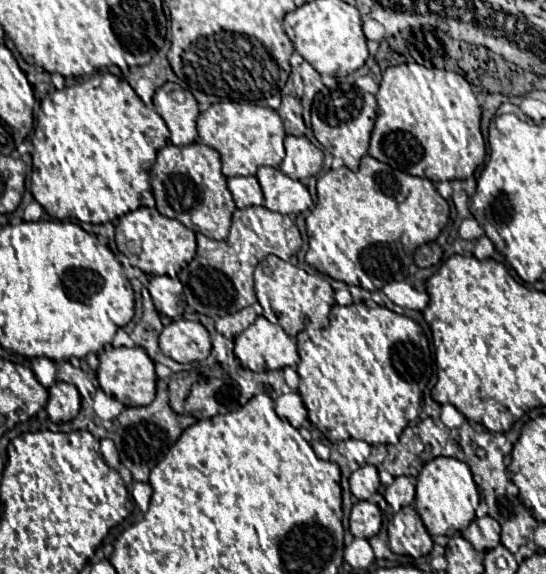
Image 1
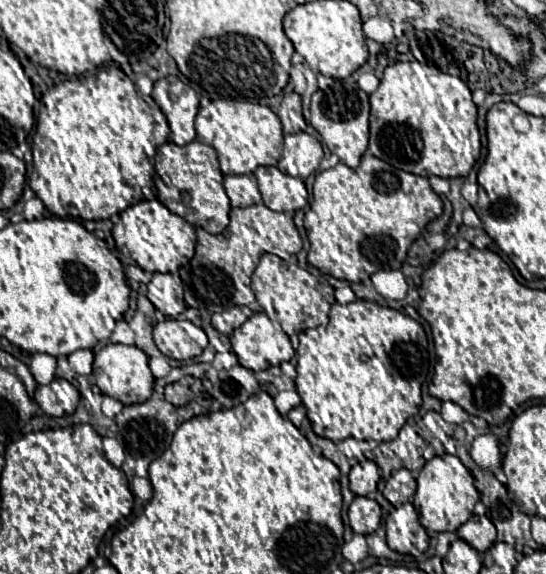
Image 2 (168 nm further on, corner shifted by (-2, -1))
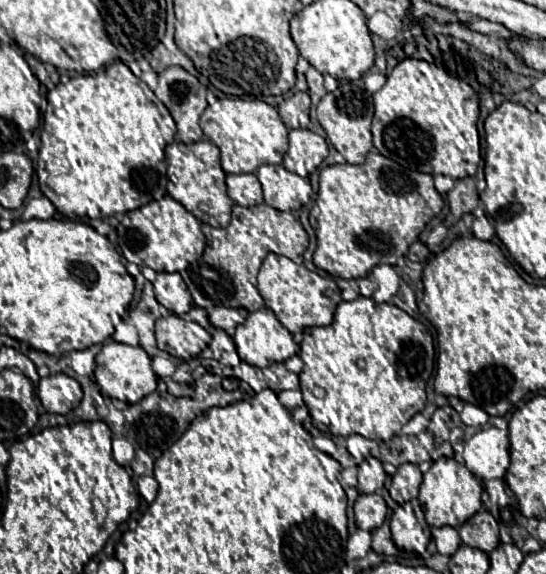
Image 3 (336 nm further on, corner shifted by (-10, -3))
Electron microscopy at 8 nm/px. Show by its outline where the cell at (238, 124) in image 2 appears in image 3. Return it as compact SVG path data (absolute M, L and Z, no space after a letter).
M216 99L202 113L200 127L204 137L220 149L220 161L226 173L256 173L260 165L282 165L288 151L288 129L282 123L276 107L259 99Z

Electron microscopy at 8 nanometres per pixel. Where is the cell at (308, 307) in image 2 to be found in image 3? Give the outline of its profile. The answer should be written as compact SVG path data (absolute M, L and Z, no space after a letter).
M270 253L257 277L257 289L264 299L266 307L270 308L278 318L278 321L290 331L298 333L306 327L328 327L334 319L334 311L338 303L342 301L340 289L330 277L320 277L314 271L308 271L304 265L298 265L290 261L288 257Z

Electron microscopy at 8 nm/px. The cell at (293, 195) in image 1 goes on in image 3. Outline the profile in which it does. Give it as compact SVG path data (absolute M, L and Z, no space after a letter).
M262 165L256 175L258 175L258 181L262 183L262 189L264 189L264 201L278 211L296 211L310 201L310 195L312 195L310 181L286 171L282 165Z

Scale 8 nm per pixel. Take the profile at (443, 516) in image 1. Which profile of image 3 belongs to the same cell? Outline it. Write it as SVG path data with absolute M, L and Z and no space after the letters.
M440 457L438 461L432 463L430 471L424 475L418 499L420 499L420 505L424 509L426 523L430 527L448 525L448 527L458 529L474 513L478 513L478 509L482 507L480 495L482 495L482 487L478 483L478 479L468 471L466 465L460 465L456 459L450 459L450 457Z

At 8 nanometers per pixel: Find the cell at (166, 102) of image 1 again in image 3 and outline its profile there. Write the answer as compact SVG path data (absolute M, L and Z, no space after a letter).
M170 67L158 75L158 87L154 93L174 117L178 139L182 143L196 143L202 139L198 121L208 103L204 91L198 87L198 79L182 67Z

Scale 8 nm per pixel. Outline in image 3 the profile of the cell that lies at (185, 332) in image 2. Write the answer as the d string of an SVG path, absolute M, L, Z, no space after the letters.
M178 315L158 319L156 339L162 351L170 353L172 357L180 357L184 361L196 357L211 342L211 336L204 328L200 326L192 329Z

